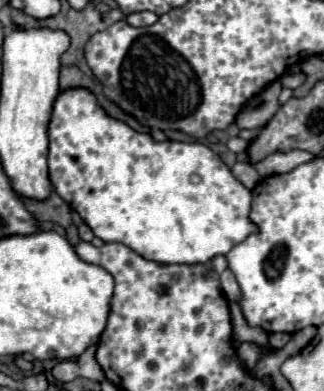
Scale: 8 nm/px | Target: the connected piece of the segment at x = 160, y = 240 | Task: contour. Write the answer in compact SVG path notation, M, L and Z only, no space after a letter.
M69 89L61 91L57 97L57 103L53 107L53 119L49 123L49 177L55 187L55 191L73 207L79 211L81 219L93 229L93 233L103 239L105 243L123 243L137 251L141 257L157 261L157 263L205 263L217 255L227 255L231 247L245 241L251 233L257 233L257 225L249 219L251 211L251 191L241 185L227 165L215 155L207 145L203 143L179 143L179 141L163 141L155 143L149 139L147 133L135 133L131 127L127 127L123 121L117 121L109 117L99 105L97 99L85 91L85 89Z

